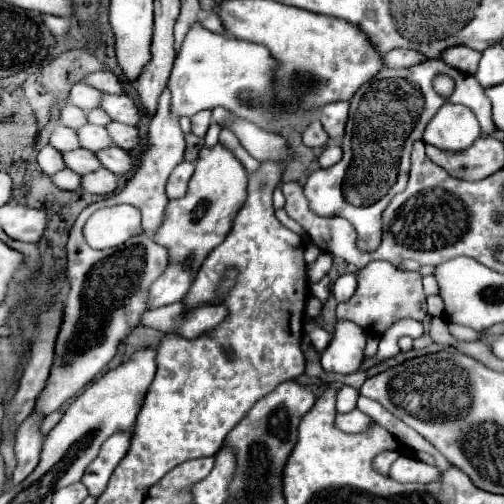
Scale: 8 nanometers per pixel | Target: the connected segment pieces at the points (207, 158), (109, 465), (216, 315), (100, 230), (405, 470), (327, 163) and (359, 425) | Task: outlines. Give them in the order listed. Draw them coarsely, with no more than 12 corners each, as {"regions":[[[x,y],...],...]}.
{"regions":[[[224,144],[202,148],[186,196],[154,240],[170,260],[206,254],[246,202],[248,172]],[[118,432],[82,476],[98,498],[118,462],[126,456],[132,432]],[[182,302],[148,310],[142,324],[194,338],[228,316],[226,306],[188,312]],[[126,204],[94,212],[84,228],[96,250],[142,232]],[[398,456],[390,478],[398,482],[432,482],[438,468],[412,456]],[[328,144],[318,156],[320,168],[330,168],[342,158],[338,144]],[[358,408],[336,414],[336,428],[342,432],[362,432],[372,418]]]}

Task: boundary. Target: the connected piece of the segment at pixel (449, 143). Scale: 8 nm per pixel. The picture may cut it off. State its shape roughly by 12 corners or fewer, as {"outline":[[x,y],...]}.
{"outline":[[444,104],[426,126],[424,142],[460,152],[480,124],[468,108]]}

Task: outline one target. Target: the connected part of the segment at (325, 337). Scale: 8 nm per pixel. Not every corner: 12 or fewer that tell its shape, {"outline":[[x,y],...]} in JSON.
{"outline":[[306,320],[304,330],[318,354],[328,348],[332,334]]}

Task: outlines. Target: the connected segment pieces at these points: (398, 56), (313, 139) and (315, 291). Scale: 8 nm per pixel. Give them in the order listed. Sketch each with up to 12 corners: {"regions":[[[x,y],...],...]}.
{"regions":[[[408,48],[392,50],[384,56],[386,66],[410,68],[426,56]],[[314,120],[304,132],[302,142],[308,148],[328,144],[328,134]],[[326,275],[311,285],[311,295],[325,305],[331,294]]]}

